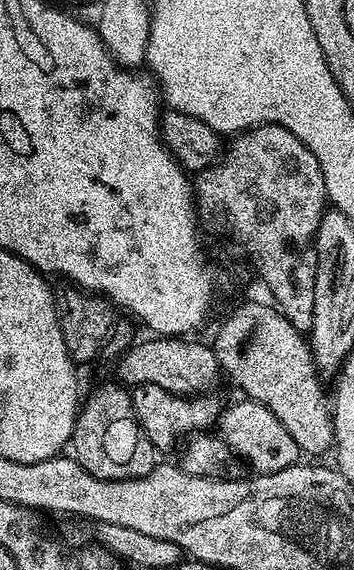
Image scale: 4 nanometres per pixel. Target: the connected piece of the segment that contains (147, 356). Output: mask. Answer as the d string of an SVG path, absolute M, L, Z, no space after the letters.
M151 337L149 341L134 342L117 362L118 378L129 387L143 384L158 385L173 395L204 396L212 392L217 378L222 378L221 362L217 360L212 346L189 343L185 337Z

